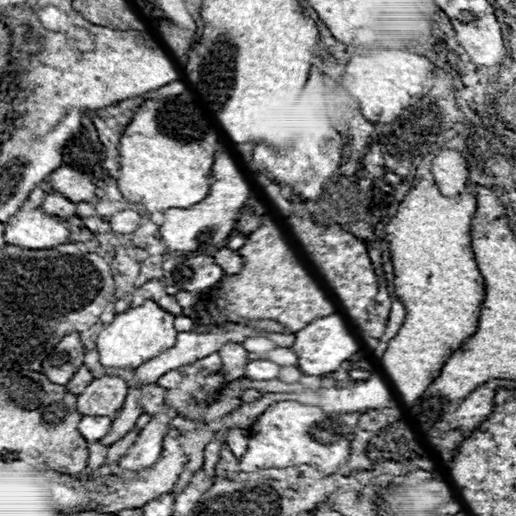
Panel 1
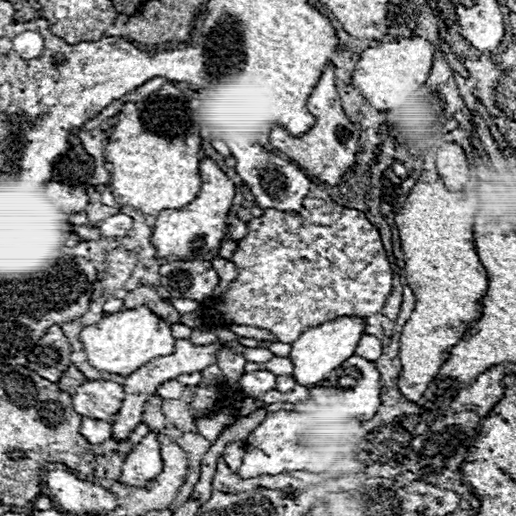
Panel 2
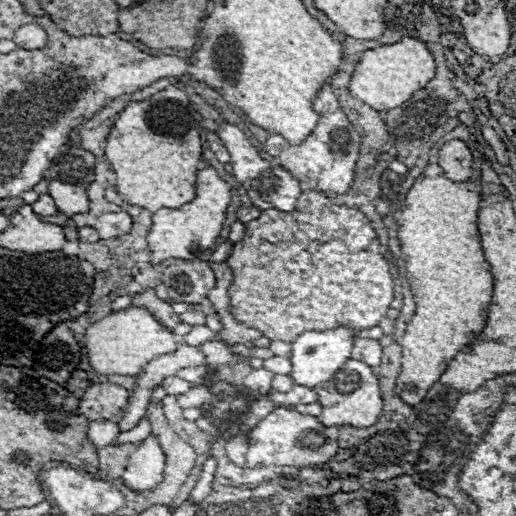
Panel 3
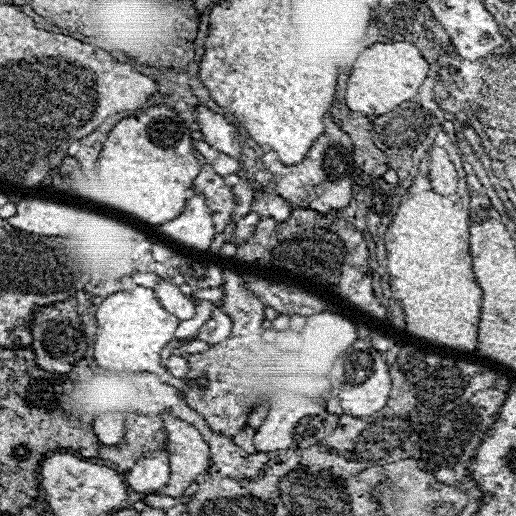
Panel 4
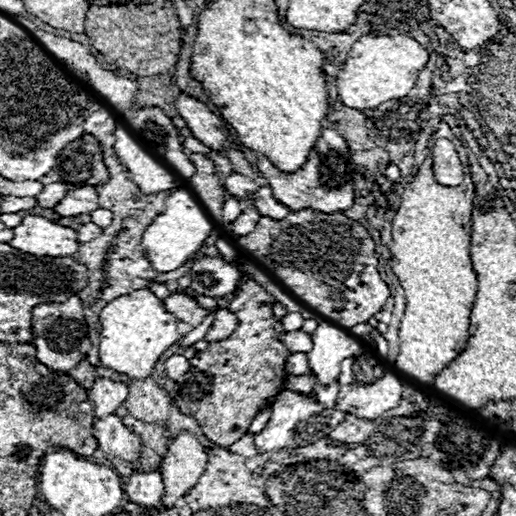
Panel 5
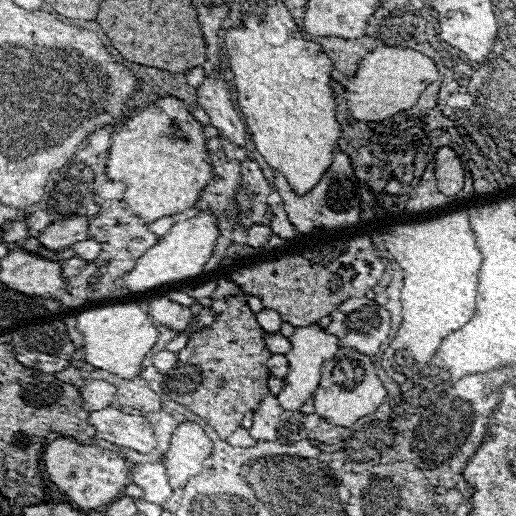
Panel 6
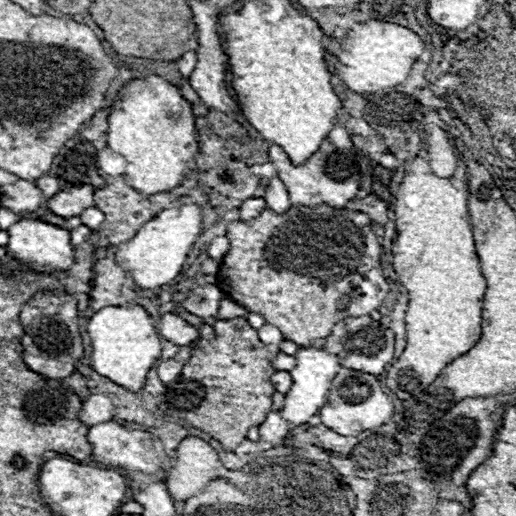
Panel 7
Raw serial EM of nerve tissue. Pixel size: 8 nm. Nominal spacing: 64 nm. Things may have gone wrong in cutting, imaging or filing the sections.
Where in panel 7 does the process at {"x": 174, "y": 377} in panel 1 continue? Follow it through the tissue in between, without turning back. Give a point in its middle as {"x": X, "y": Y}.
{"x": 170, "y": 371}

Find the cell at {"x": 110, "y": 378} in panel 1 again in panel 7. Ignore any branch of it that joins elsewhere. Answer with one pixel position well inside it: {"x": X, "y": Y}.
{"x": 99, "y": 409}

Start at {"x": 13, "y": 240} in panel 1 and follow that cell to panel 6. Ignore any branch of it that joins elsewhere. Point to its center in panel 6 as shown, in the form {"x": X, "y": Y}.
{"x": 21, "y": 271}

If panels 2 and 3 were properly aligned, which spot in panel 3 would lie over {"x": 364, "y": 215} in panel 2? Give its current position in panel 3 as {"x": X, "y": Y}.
{"x": 361, "y": 216}

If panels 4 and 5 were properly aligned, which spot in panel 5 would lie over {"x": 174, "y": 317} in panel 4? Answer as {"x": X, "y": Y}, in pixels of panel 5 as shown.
{"x": 179, "y": 319}

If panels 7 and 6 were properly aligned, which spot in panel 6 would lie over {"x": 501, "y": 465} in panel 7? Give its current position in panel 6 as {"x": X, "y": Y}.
{"x": 500, "y": 451}

